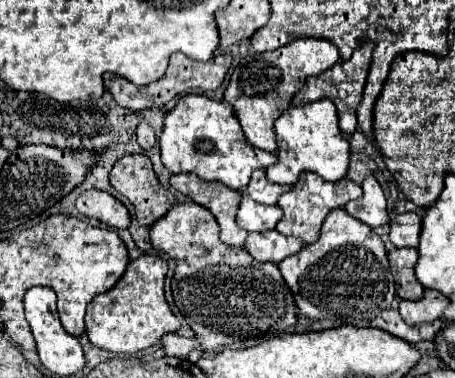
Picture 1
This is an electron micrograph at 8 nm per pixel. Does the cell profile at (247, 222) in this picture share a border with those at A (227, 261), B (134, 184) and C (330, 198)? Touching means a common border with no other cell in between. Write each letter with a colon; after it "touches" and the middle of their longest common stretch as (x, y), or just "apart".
A: apart
B: apart
C: touches (281, 216)

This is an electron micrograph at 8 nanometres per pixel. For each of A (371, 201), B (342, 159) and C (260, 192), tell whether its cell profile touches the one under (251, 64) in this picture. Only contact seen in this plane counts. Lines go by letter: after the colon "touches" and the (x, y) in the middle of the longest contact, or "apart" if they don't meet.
A: apart
B: touches (273, 126)
C: apart

